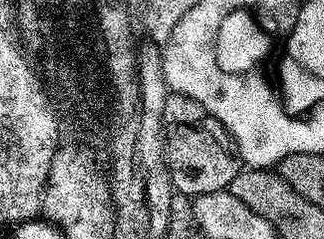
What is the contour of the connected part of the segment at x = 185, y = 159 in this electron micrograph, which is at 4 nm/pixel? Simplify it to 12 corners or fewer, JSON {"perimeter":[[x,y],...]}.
{"perimeter":[[196,100],[164,104],[175,191],[227,189],[244,169],[234,139]]}

